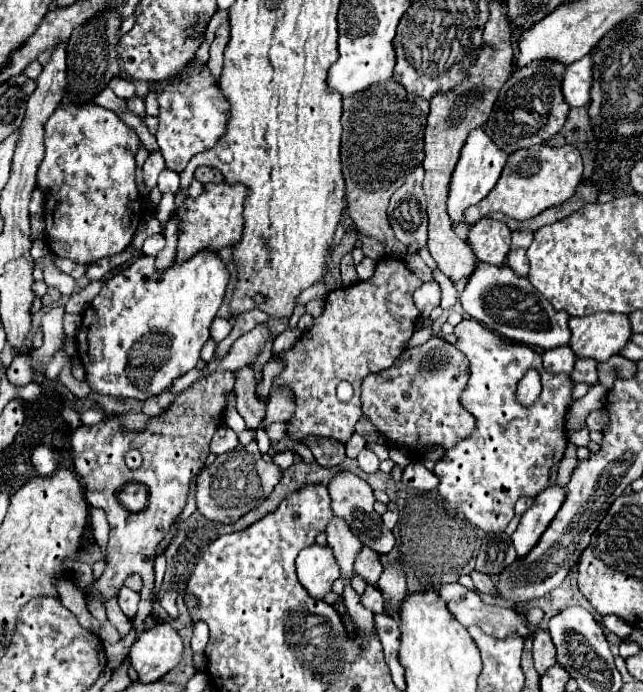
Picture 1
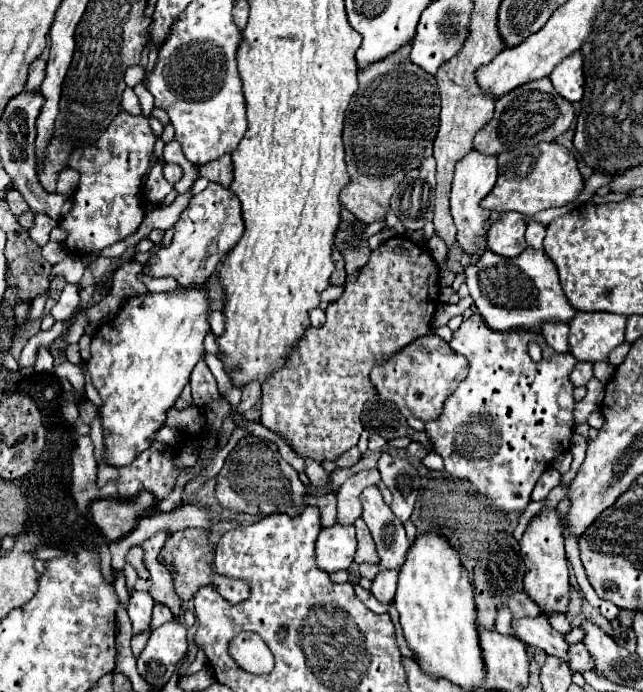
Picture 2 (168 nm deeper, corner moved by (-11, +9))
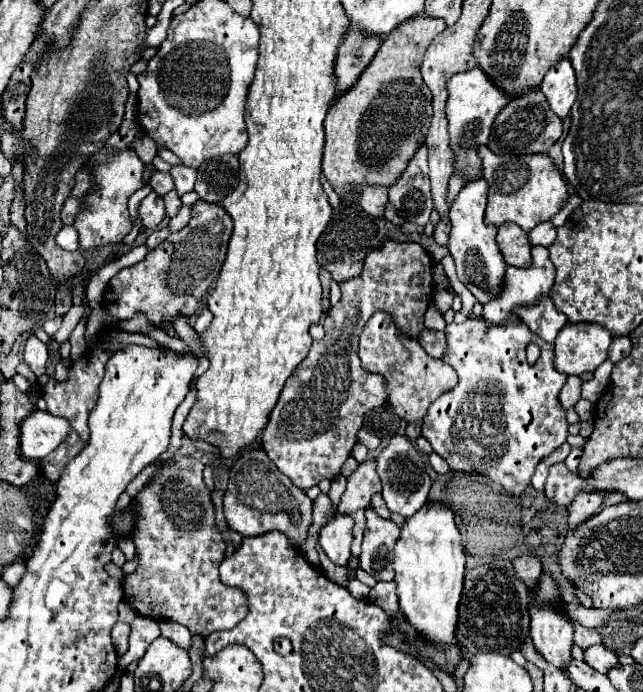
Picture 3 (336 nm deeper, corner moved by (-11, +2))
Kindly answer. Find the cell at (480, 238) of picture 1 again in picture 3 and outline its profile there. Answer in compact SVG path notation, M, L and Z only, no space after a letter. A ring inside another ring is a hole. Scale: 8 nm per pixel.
M504 223L502 227L498 227L496 243L502 251L506 265L528 267L532 263L528 233L524 233L524 229L516 227L516 223Z

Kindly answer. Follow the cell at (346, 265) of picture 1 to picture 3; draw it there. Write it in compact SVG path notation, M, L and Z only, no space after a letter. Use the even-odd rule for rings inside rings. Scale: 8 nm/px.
M342 207L342 211L334 213L334 217L328 223L326 231L318 239L318 263L320 263L320 267L330 271L334 281L338 281L338 283L354 279L356 275L360 275L360 271L364 267L366 255L370 251L374 251L376 247L380 247L380 243L384 239L414 241L414 233L404 235L404 233L400 233L400 229L396 225L388 223L386 219L370 217L360 207Z

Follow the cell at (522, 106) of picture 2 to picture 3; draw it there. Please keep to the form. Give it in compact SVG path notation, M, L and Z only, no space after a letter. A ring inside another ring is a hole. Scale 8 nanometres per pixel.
M532 91L532 95L522 95L520 99L512 99L496 117L492 125L492 135L488 139L488 147L496 151L496 155L520 155L520 153L546 153L562 135L562 119L548 107L542 91Z

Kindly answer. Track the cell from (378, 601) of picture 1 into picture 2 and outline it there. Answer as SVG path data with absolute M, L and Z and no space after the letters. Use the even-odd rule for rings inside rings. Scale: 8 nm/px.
M382 570L374 580L372 580L372 588L370 592L376 596L378 602L382 604L388 604L394 600L394 594L396 594L396 580L398 580L398 572L392 570Z

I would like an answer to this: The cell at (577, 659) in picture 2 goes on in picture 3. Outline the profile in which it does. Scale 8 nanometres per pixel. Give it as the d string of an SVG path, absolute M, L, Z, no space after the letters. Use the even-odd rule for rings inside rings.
M592 645L592 647L584 649L584 661L600 673L606 673L610 667L614 667L618 663L616 653L612 653L604 645Z

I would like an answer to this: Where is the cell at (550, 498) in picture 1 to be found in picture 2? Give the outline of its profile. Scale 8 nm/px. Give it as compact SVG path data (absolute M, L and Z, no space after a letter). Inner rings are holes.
M542 510L538 518L534 518L520 540L520 552L526 562L526 576L524 576L524 592L530 600L534 600L540 612L550 618L552 614L568 612L570 602L570 584L568 584L568 560L564 554L564 538L562 526L558 520L556 510Z

